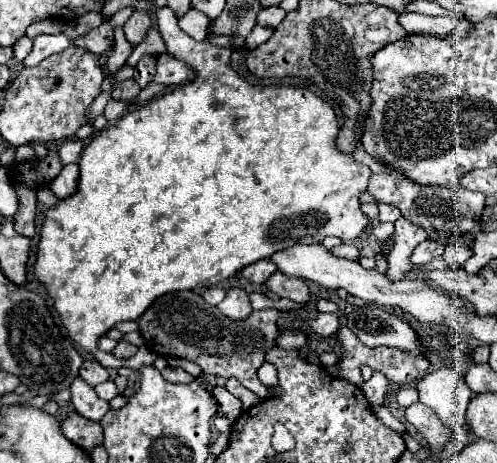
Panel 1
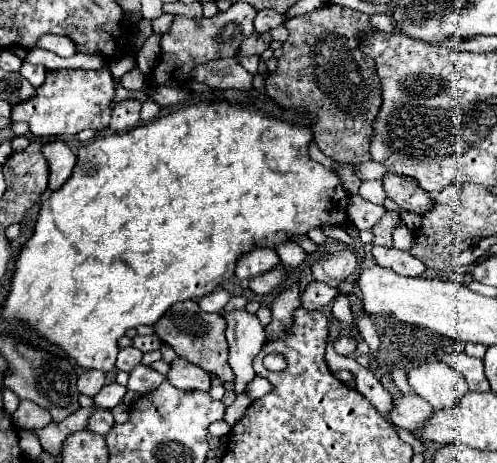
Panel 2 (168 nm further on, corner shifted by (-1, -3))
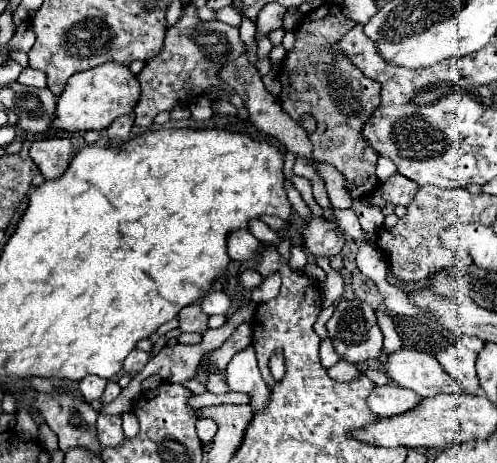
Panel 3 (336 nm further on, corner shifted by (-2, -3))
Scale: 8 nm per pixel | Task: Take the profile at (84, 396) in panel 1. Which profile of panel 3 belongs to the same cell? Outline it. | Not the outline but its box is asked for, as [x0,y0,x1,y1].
[97,413,125,447]

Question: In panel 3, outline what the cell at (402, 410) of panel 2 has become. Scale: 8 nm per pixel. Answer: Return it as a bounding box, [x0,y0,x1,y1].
[367,385,419,417]

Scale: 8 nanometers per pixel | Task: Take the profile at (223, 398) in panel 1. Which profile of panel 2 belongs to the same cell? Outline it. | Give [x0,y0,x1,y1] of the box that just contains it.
[168,359,212,391]

